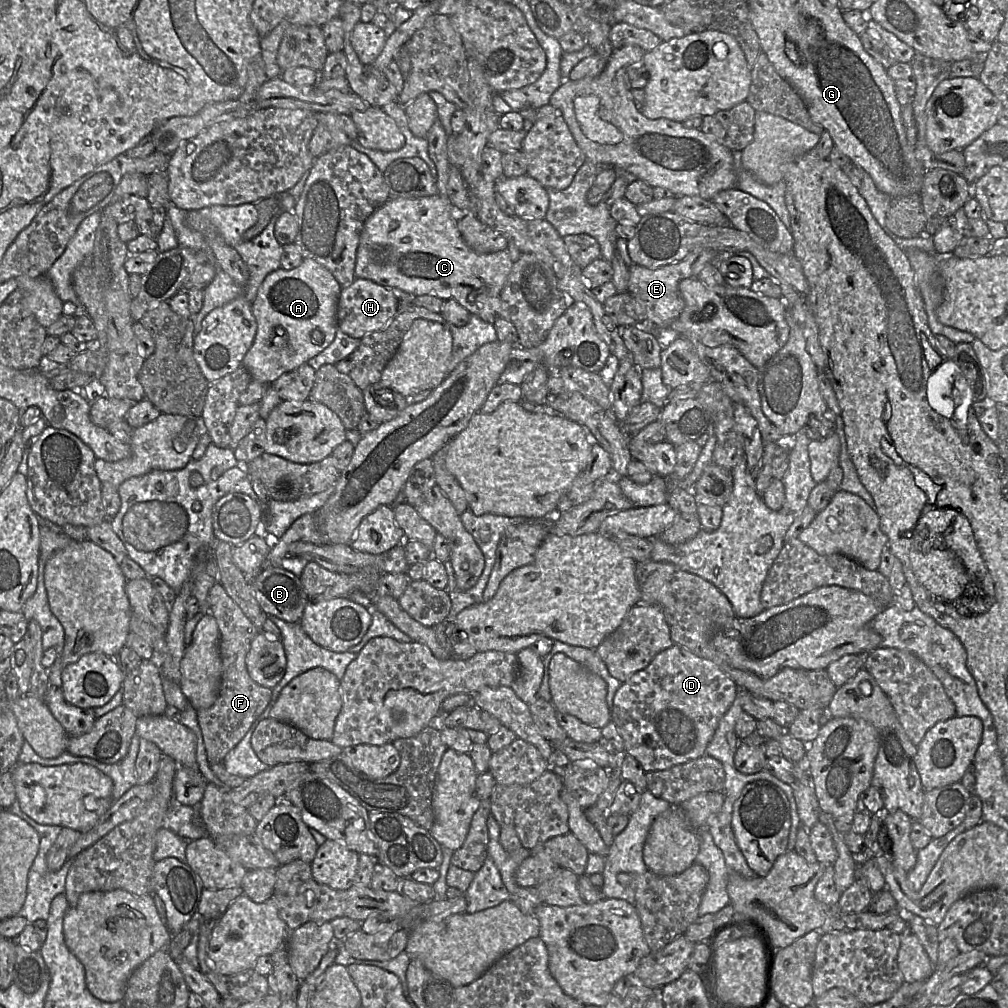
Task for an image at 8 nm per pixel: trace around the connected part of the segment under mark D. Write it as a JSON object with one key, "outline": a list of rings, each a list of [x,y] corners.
{"outline":[[[674,644],[658,653],[643,670],[623,682],[613,699],[612,721],[624,741],[625,754],[634,757],[644,771],[667,770],[705,755],[720,719],[731,707],[740,688],[712,661]]]}

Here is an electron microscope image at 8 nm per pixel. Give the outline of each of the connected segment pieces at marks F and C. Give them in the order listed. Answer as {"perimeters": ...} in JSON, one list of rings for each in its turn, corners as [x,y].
{"perimeters":[[[[217,582],[209,590],[206,613],[217,622],[220,634],[219,651],[222,661],[222,677],[218,697],[214,704],[197,711],[209,765],[223,761],[224,757],[243,739],[254,721],[269,705],[272,689],[256,683],[246,667],[246,656],[251,642],[260,631],[243,614],[238,605],[227,595],[223,586]]],[[[437,119],[429,132],[428,153],[437,170],[438,192],[420,198],[391,197],[364,222],[356,254],[355,275],[389,288],[397,288],[412,295],[435,295],[442,300],[455,300],[471,314],[494,325],[499,316],[500,294],[511,272],[513,262],[507,250],[479,254],[464,241],[458,228],[458,214],[447,193],[450,163],[447,154],[447,134]]]]}

